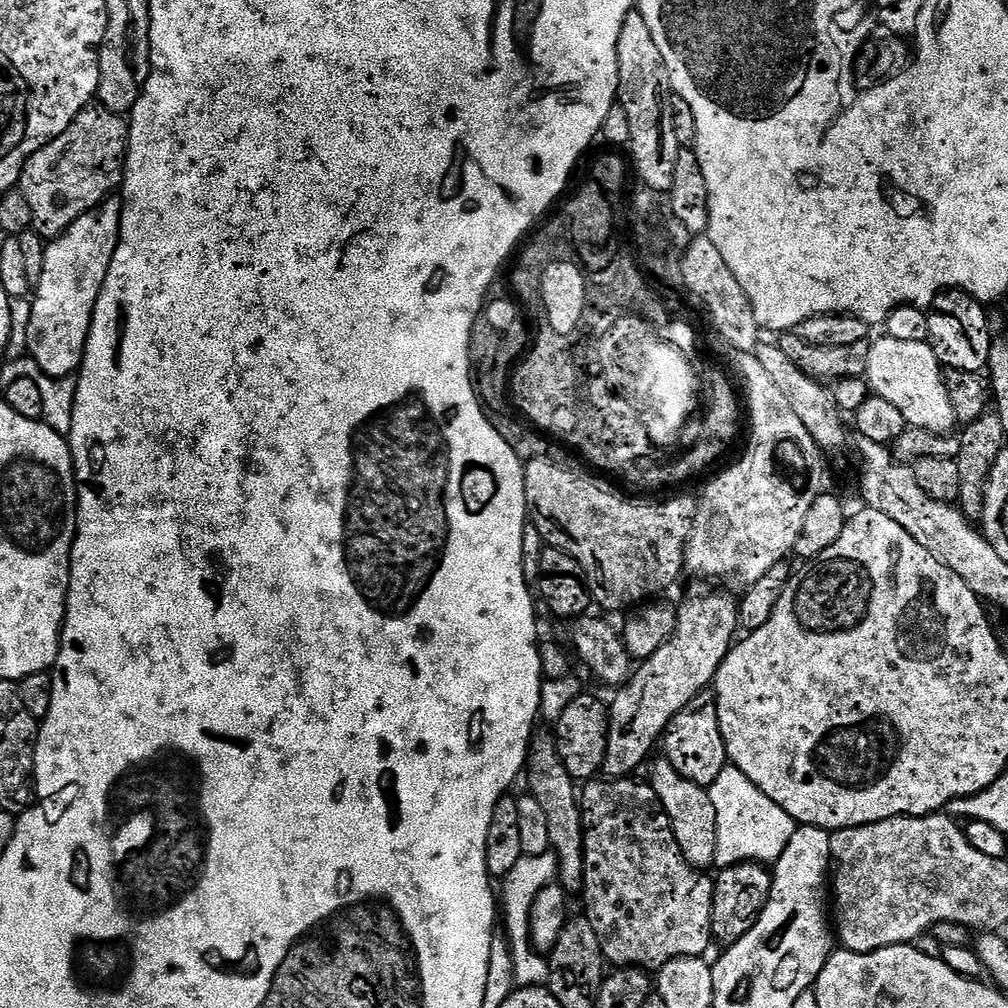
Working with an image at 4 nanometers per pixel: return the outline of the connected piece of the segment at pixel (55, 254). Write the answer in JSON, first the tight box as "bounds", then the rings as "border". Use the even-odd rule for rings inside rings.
{"bounds":[24,194,124,378],"border":[[[113,194],[99,204],[94,210],[82,214],[67,230],[55,240],[47,241],[42,262],[42,278],[34,286],[36,301],[32,304],[32,313],[28,316],[28,325],[24,328],[24,340],[28,343],[27,355],[48,376],[62,378],[80,371],[80,363],[84,360],[84,347],[90,334],[94,306],[98,302],[98,294],[106,282],[106,274],[110,270],[110,262],[116,253],[120,241],[120,215],[124,205],[119,195]]]}

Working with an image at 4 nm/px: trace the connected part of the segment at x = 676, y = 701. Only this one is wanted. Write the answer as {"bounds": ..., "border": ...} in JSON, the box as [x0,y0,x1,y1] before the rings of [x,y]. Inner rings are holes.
{"bounds":[602,592,738,777],"border":[[[704,592],[701,596],[685,598],[684,605],[679,605],[672,637],[633,671],[627,684],[617,691],[620,693],[610,700],[608,741],[602,769],[605,777],[631,777],[635,773],[632,771],[653,755],[652,747],[661,743],[674,714],[678,714],[682,706],[687,706],[690,698],[698,698],[698,694],[715,681],[720,663],[734,646],[736,632],[738,600],[735,595]]]}

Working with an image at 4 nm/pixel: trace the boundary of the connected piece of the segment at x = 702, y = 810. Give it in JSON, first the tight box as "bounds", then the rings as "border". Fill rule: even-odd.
{"bounds":[650,759,718,870],"border":[[[656,759],[651,761],[653,764],[650,783],[654,794],[658,794],[658,802],[662,802],[666,810],[666,818],[670,818],[670,826],[674,830],[674,838],[684,855],[684,861],[692,868],[708,870],[708,867],[716,864],[718,838],[718,814],[714,814],[714,802],[708,789],[690,782],[690,778],[682,778],[682,774],[678,774],[678,770],[674,770],[668,760]]]}

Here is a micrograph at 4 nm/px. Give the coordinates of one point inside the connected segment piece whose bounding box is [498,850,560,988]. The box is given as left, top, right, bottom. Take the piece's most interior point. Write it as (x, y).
(531, 874)

